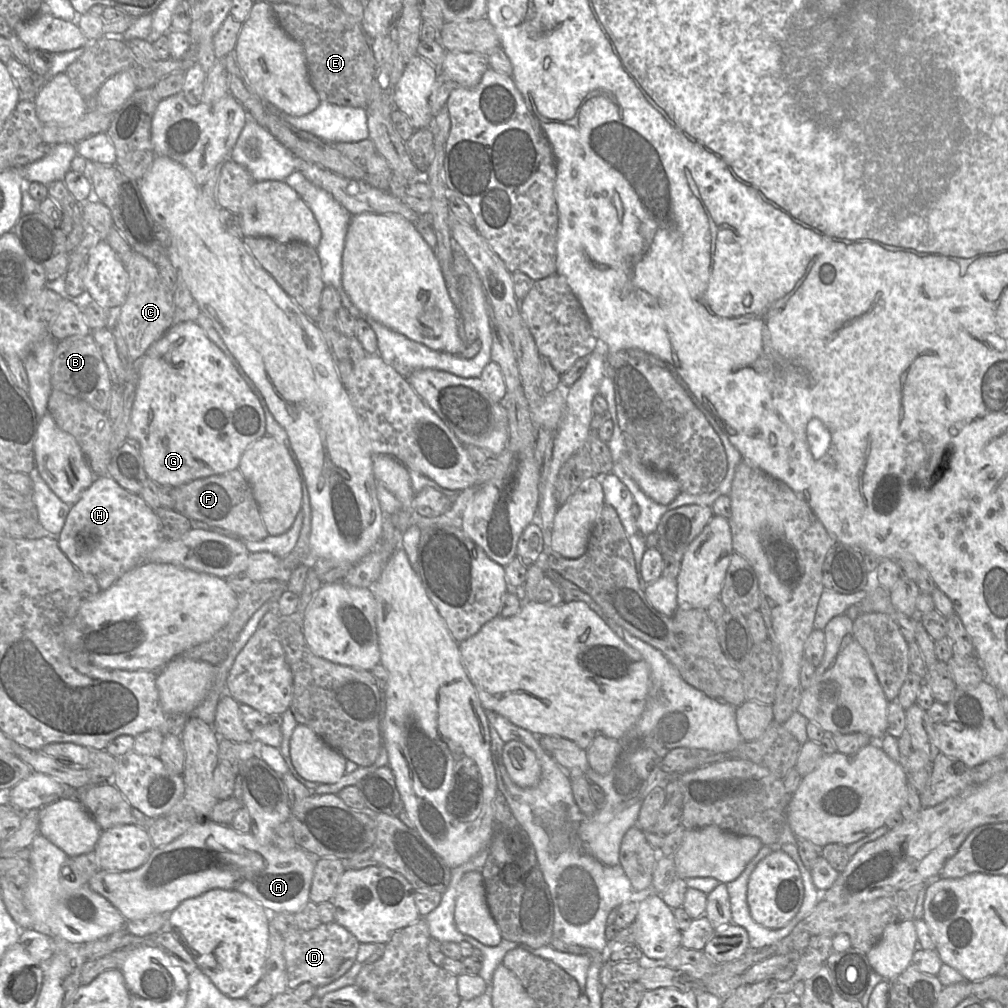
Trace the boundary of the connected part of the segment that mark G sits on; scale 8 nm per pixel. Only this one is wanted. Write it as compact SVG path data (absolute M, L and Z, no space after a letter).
M184 321L172 326L162 337L153 342L145 352L142 360L135 399L132 405L131 417L128 423L127 442L136 441L139 445L143 467L147 476L158 485L178 487L198 478L237 469L242 453L254 441L266 434L266 419L263 408L250 390L244 379L222 350L207 336L197 321Z

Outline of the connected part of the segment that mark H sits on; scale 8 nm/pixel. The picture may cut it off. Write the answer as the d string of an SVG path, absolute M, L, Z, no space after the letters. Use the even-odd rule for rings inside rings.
M109 475L95 477L80 499L72 505L63 529L57 536L60 549L81 573L97 575L100 572L112 572L118 578L147 562L147 554L164 540L161 523L155 511L139 494L127 491Z

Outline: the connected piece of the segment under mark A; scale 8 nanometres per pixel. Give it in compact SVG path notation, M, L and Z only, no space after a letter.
M198 820L171 843L154 847L146 862L138 869L128 872L100 869L89 880L89 886L106 898L127 921L155 914L170 914L183 901L213 889L240 892L260 904L270 914L281 912L295 914L309 901L316 860L314 854L300 847L283 851L274 844L260 844L251 833L240 833L231 826L210 820Z

